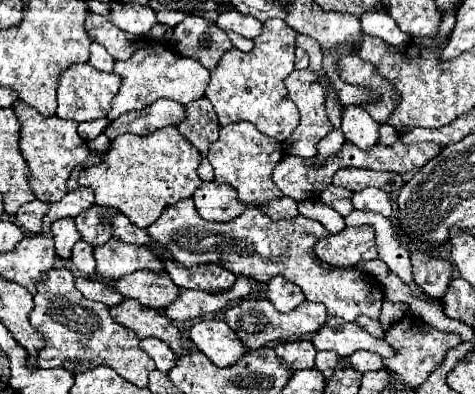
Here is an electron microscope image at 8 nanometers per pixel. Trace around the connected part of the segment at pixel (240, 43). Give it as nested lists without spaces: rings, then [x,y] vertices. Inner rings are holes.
[[[227,32],[227,36],[231,38],[231,42],[233,42],[233,46],[235,46],[237,50],[243,50],[243,52],[249,52],[249,50],[253,48],[253,40],[249,40],[249,38],[243,38],[243,36],[237,36],[235,32]]]

